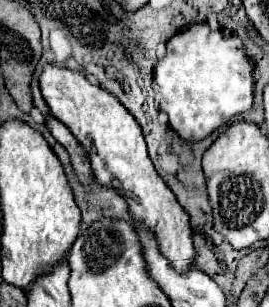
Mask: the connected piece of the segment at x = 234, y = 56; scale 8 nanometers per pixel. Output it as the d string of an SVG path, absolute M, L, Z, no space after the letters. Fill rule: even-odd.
M195 22L195 24L187 24L187 28L183 28L181 32L177 32L169 42L167 42L167 52L165 52L165 58L161 62L157 62L155 70L155 82L159 86L159 108L169 116L169 126L185 140L185 142L195 142L195 140L203 140L207 138L213 130L217 130L219 126L223 126L225 122L231 122L231 120L237 120L241 118L245 112L251 110L253 106L253 60L245 54L245 46L243 46L243 40L239 36L225 36L223 30L211 30L207 22Z

